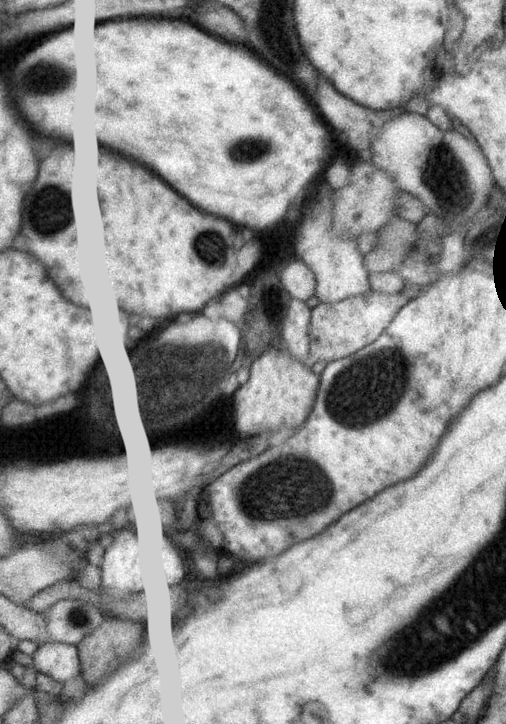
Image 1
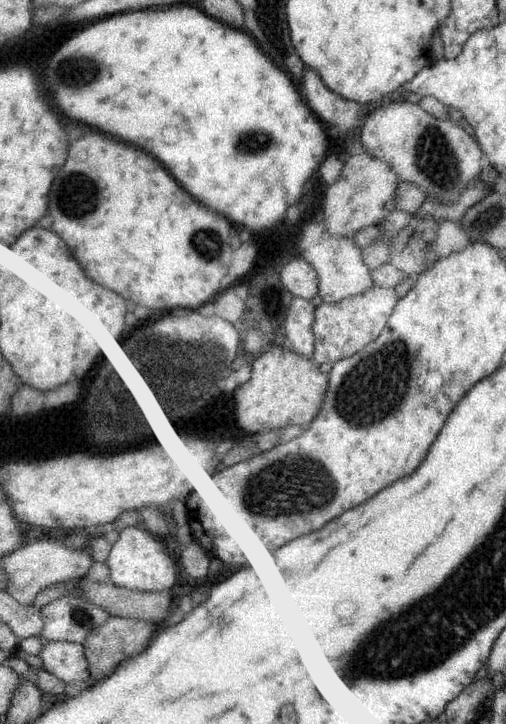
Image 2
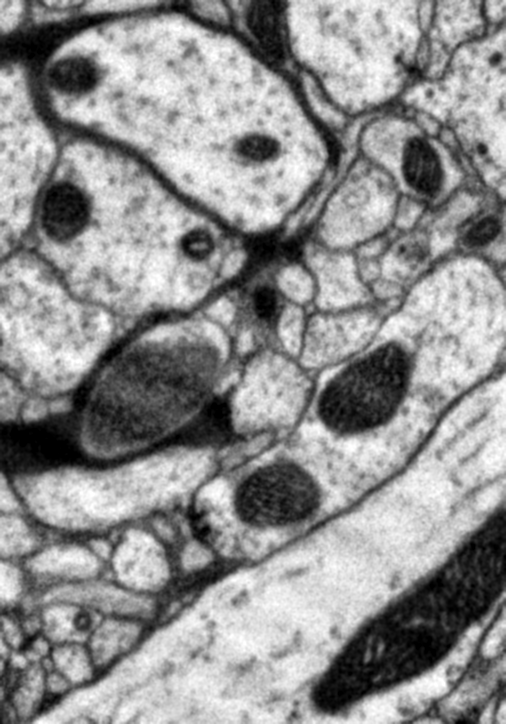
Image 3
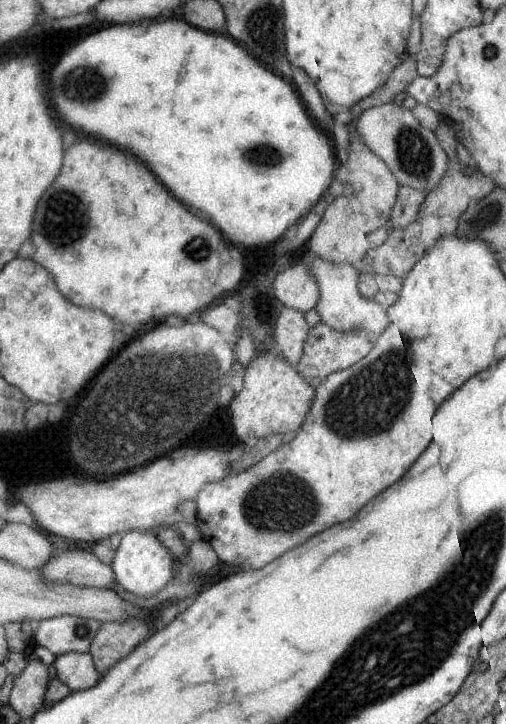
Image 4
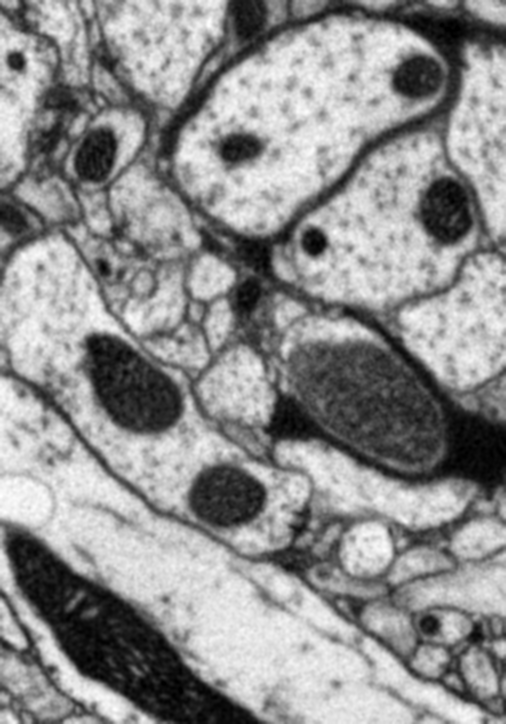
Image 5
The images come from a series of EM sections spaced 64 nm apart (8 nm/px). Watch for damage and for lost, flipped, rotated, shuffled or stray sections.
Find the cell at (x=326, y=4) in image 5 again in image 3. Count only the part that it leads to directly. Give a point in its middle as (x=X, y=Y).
(x=206, y=6)

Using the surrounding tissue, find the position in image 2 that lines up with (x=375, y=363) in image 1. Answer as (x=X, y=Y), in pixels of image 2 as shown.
(x=379, y=359)

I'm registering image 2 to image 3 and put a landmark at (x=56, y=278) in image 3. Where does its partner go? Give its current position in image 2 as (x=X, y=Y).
(x=67, y=255)

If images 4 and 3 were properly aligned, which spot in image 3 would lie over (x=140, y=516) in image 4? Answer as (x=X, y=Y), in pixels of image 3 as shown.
(x=138, y=508)

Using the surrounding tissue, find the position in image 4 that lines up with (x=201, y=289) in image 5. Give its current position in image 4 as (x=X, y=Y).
(x=306, y=297)

